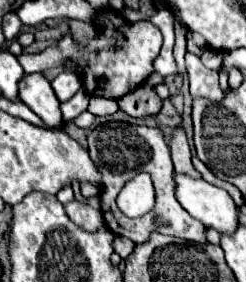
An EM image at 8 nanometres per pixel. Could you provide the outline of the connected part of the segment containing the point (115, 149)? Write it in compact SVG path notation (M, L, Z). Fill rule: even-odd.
M107 122L99 124L91 134L89 134L89 154L99 164L103 172L103 192L101 192L101 210L105 224L111 232L125 236L133 240L135 244L141 244L147 240L151 230L157 230L161 234L171 234L179 236L189 242L201 242L207 244L207 228L189 216L189 212L179 204L175 196L175 170L169 154L169 146L163 140L163 132L159 128L149 128L149 126L135 126L127 122ZM141 170L149 172L153 178L155 186L155 210L141 216L141 218L127 218L115 204L117 194L125 186L127 180L137 176Z

